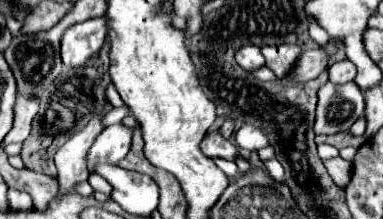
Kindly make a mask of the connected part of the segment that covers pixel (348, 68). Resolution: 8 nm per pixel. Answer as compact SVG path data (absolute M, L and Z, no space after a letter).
M340 60L340 62L334 62L330 68L328 68L328 76L330 76L330 82L334 84L344 84L344 82L350 82L354 80L356 76L356 68L350 60Z

